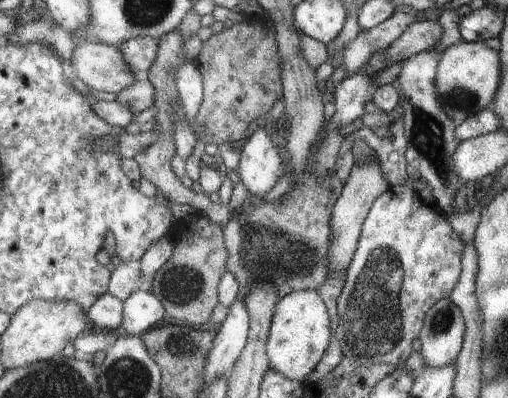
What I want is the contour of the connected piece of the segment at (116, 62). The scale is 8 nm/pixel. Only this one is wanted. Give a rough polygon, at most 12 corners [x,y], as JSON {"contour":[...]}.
{"contour":[[84,43],[69,62],[99,94],[140,78],[119,46]]}

